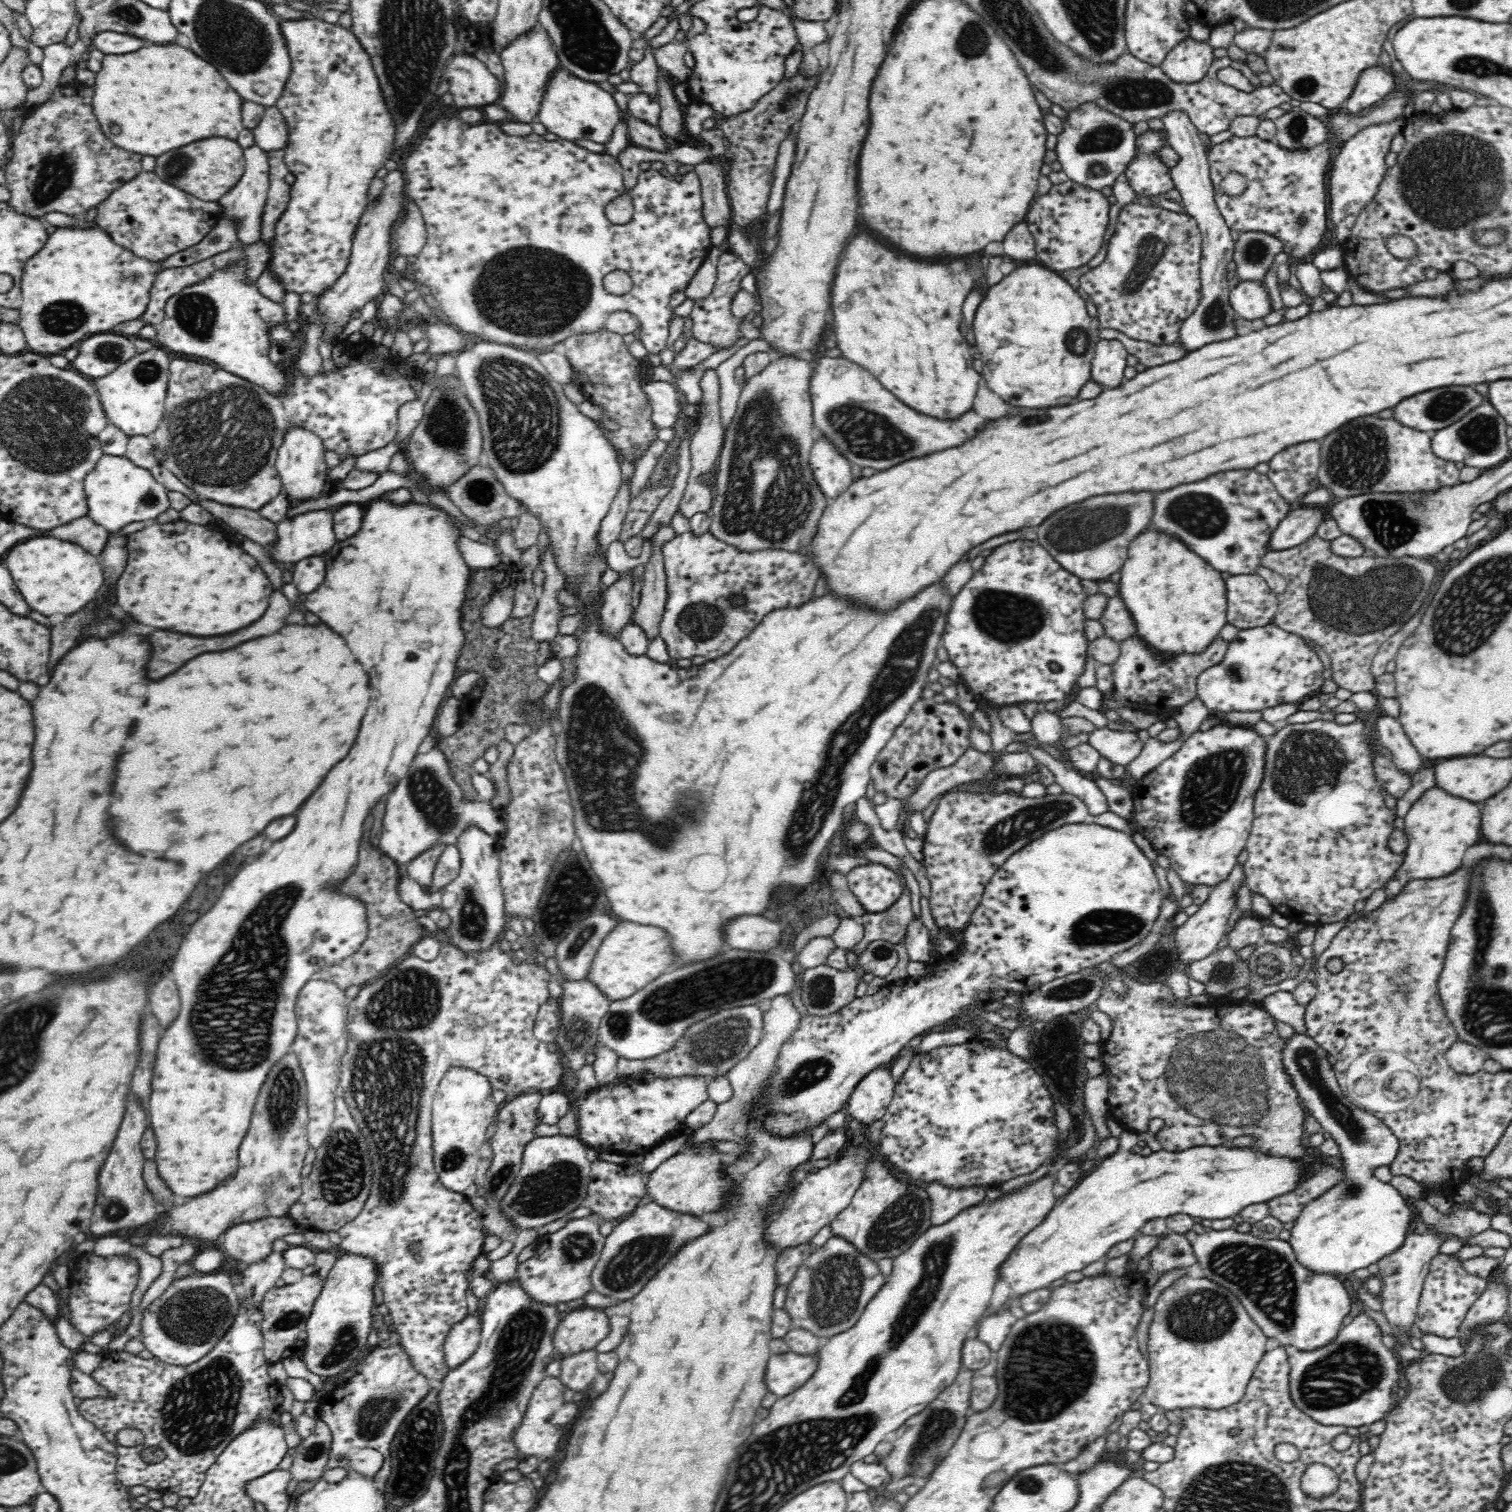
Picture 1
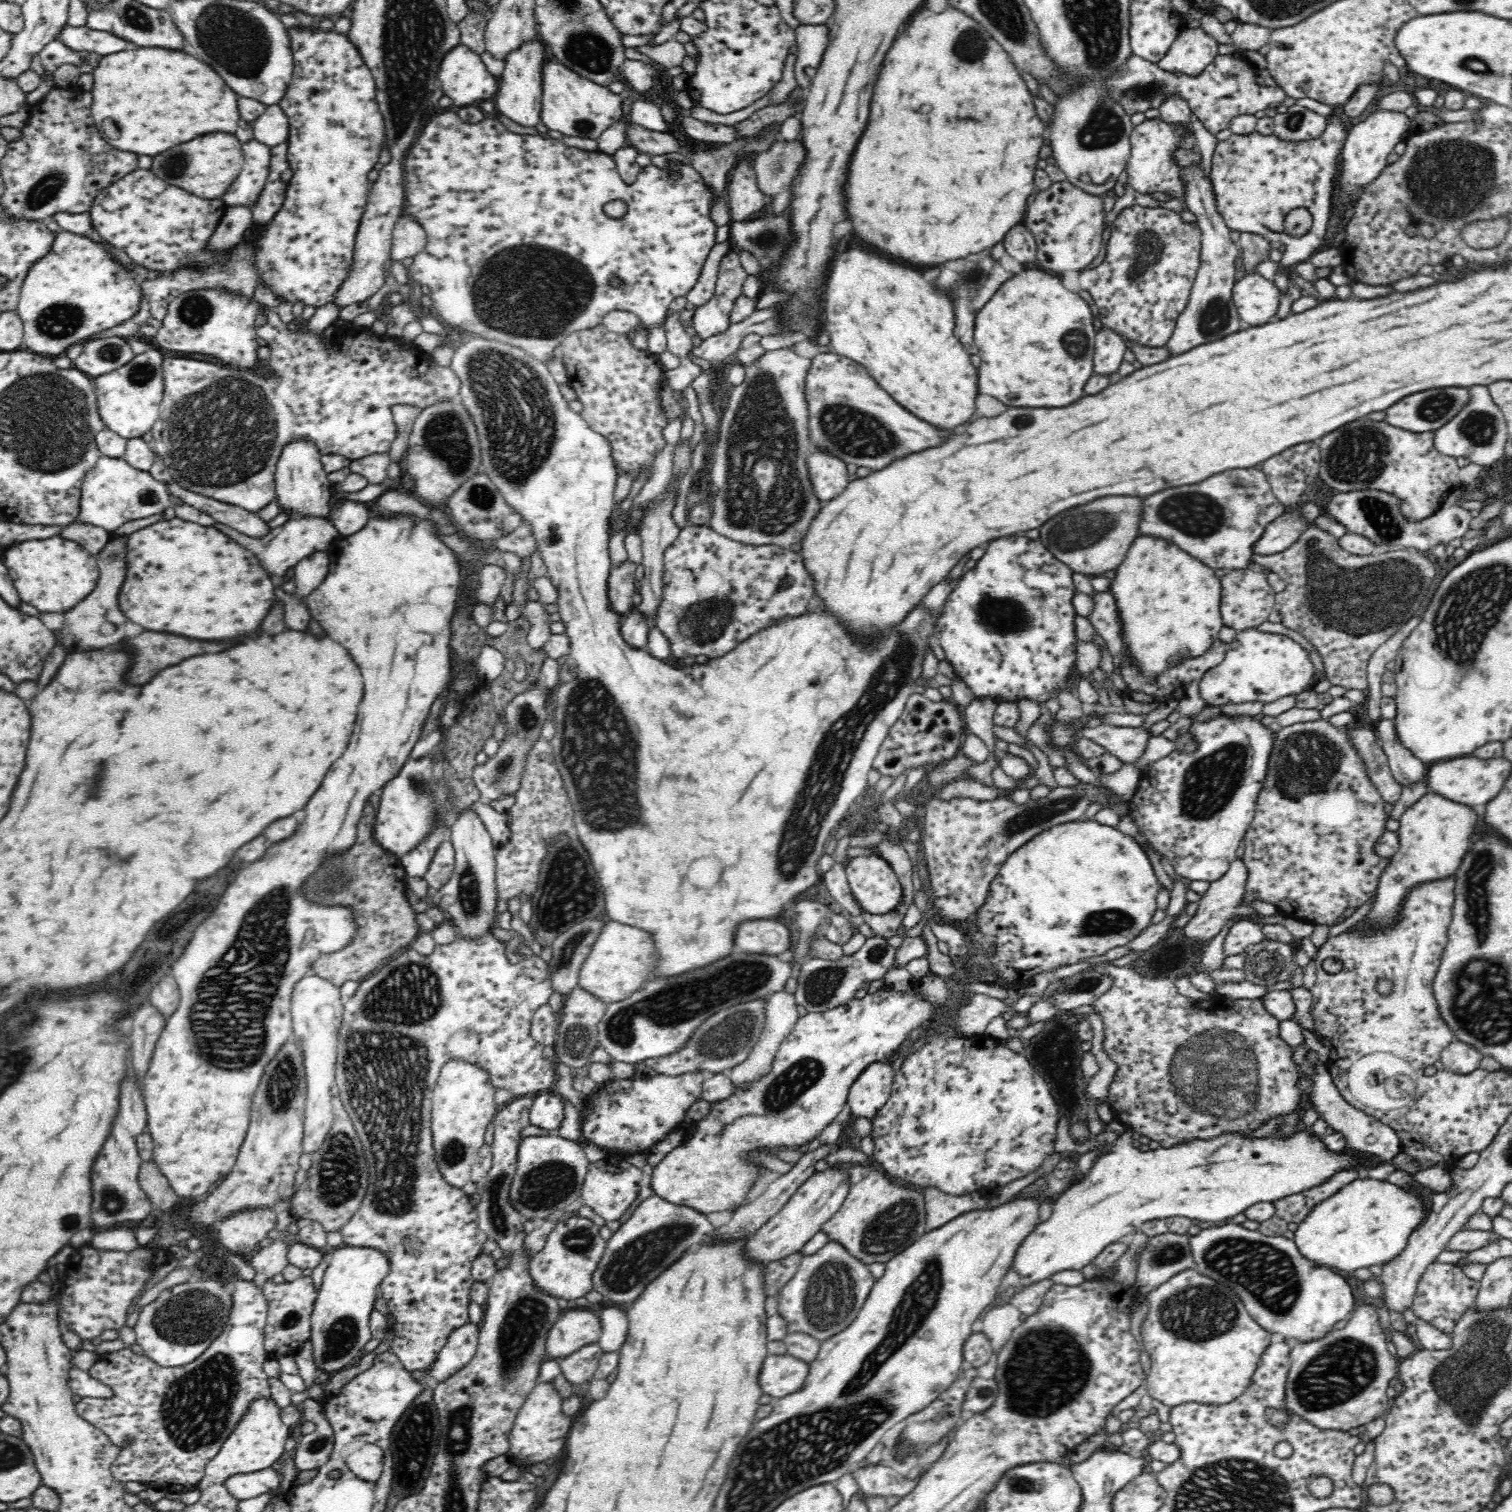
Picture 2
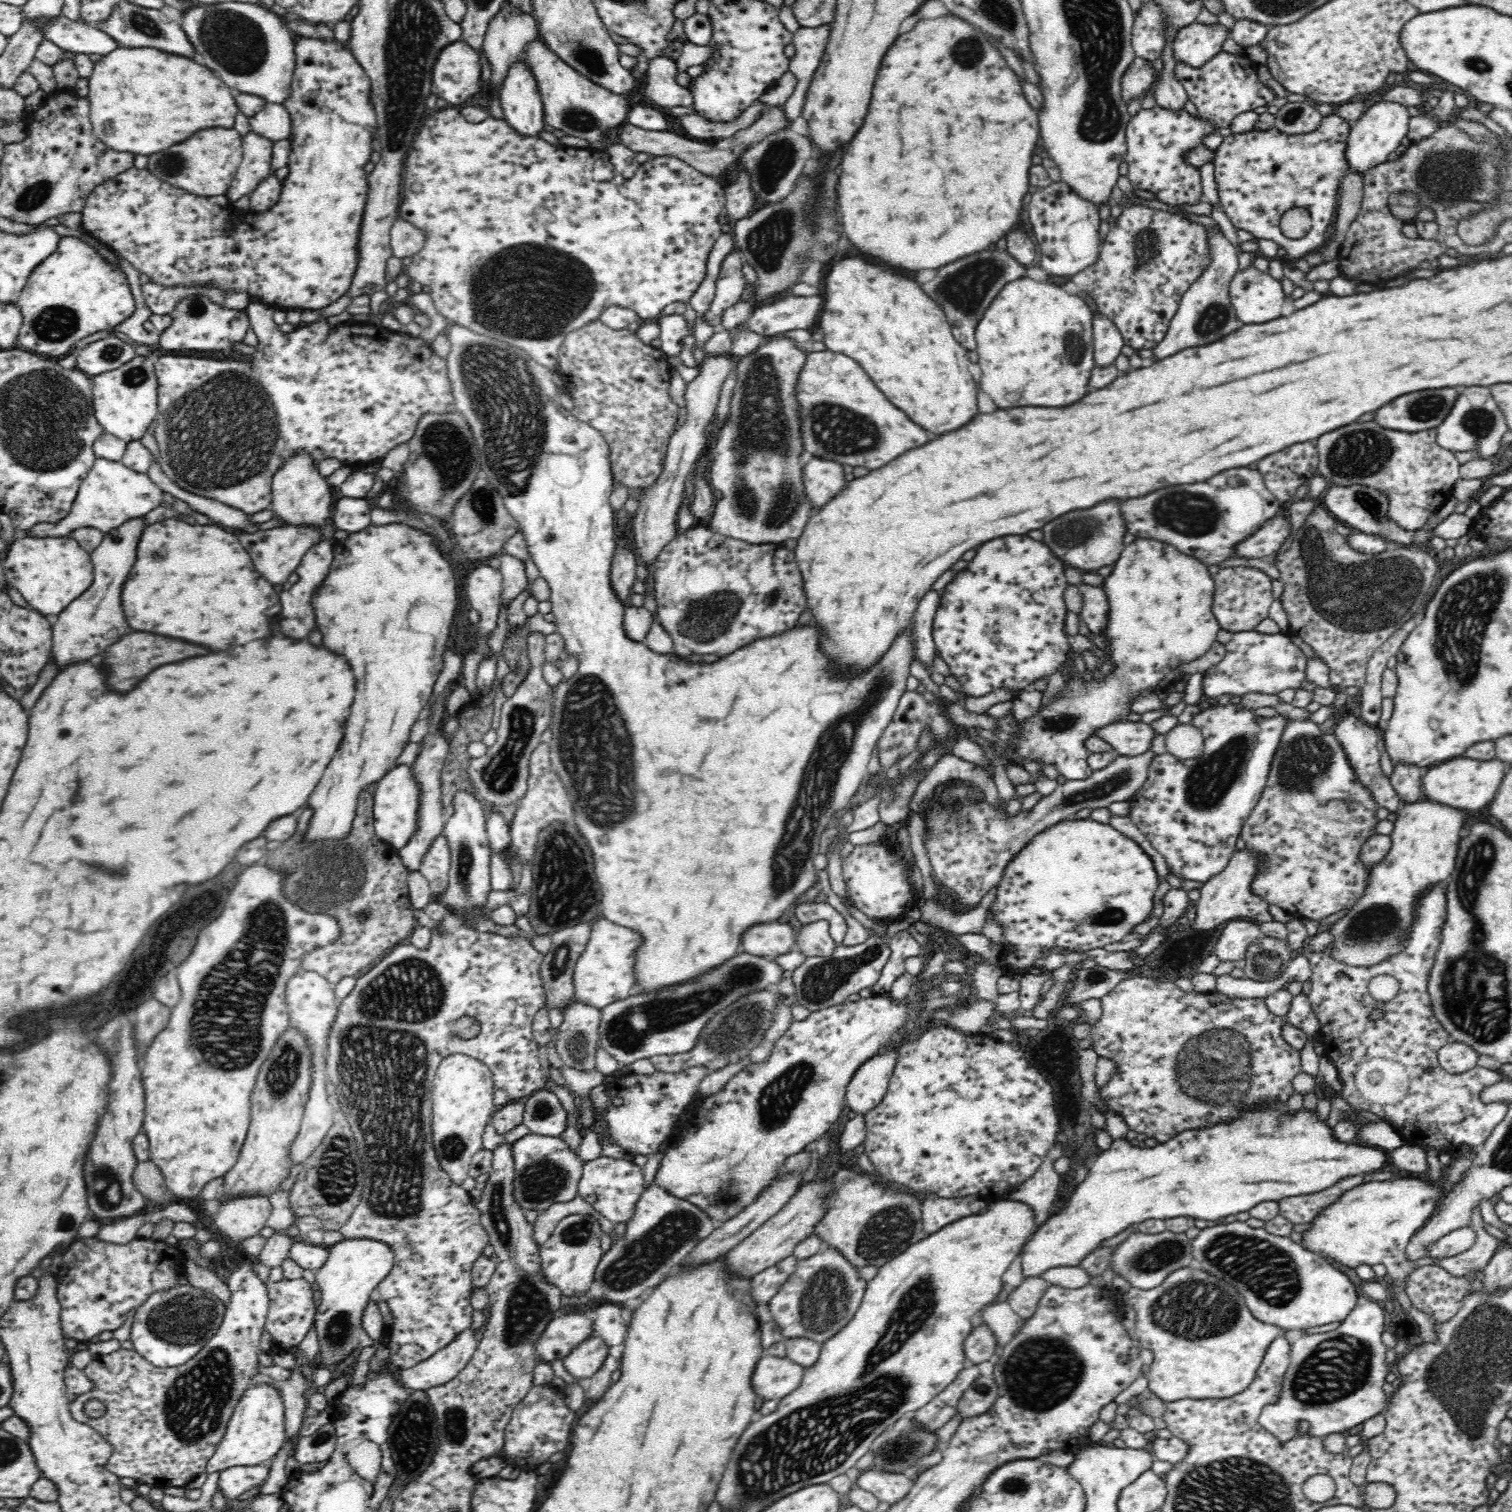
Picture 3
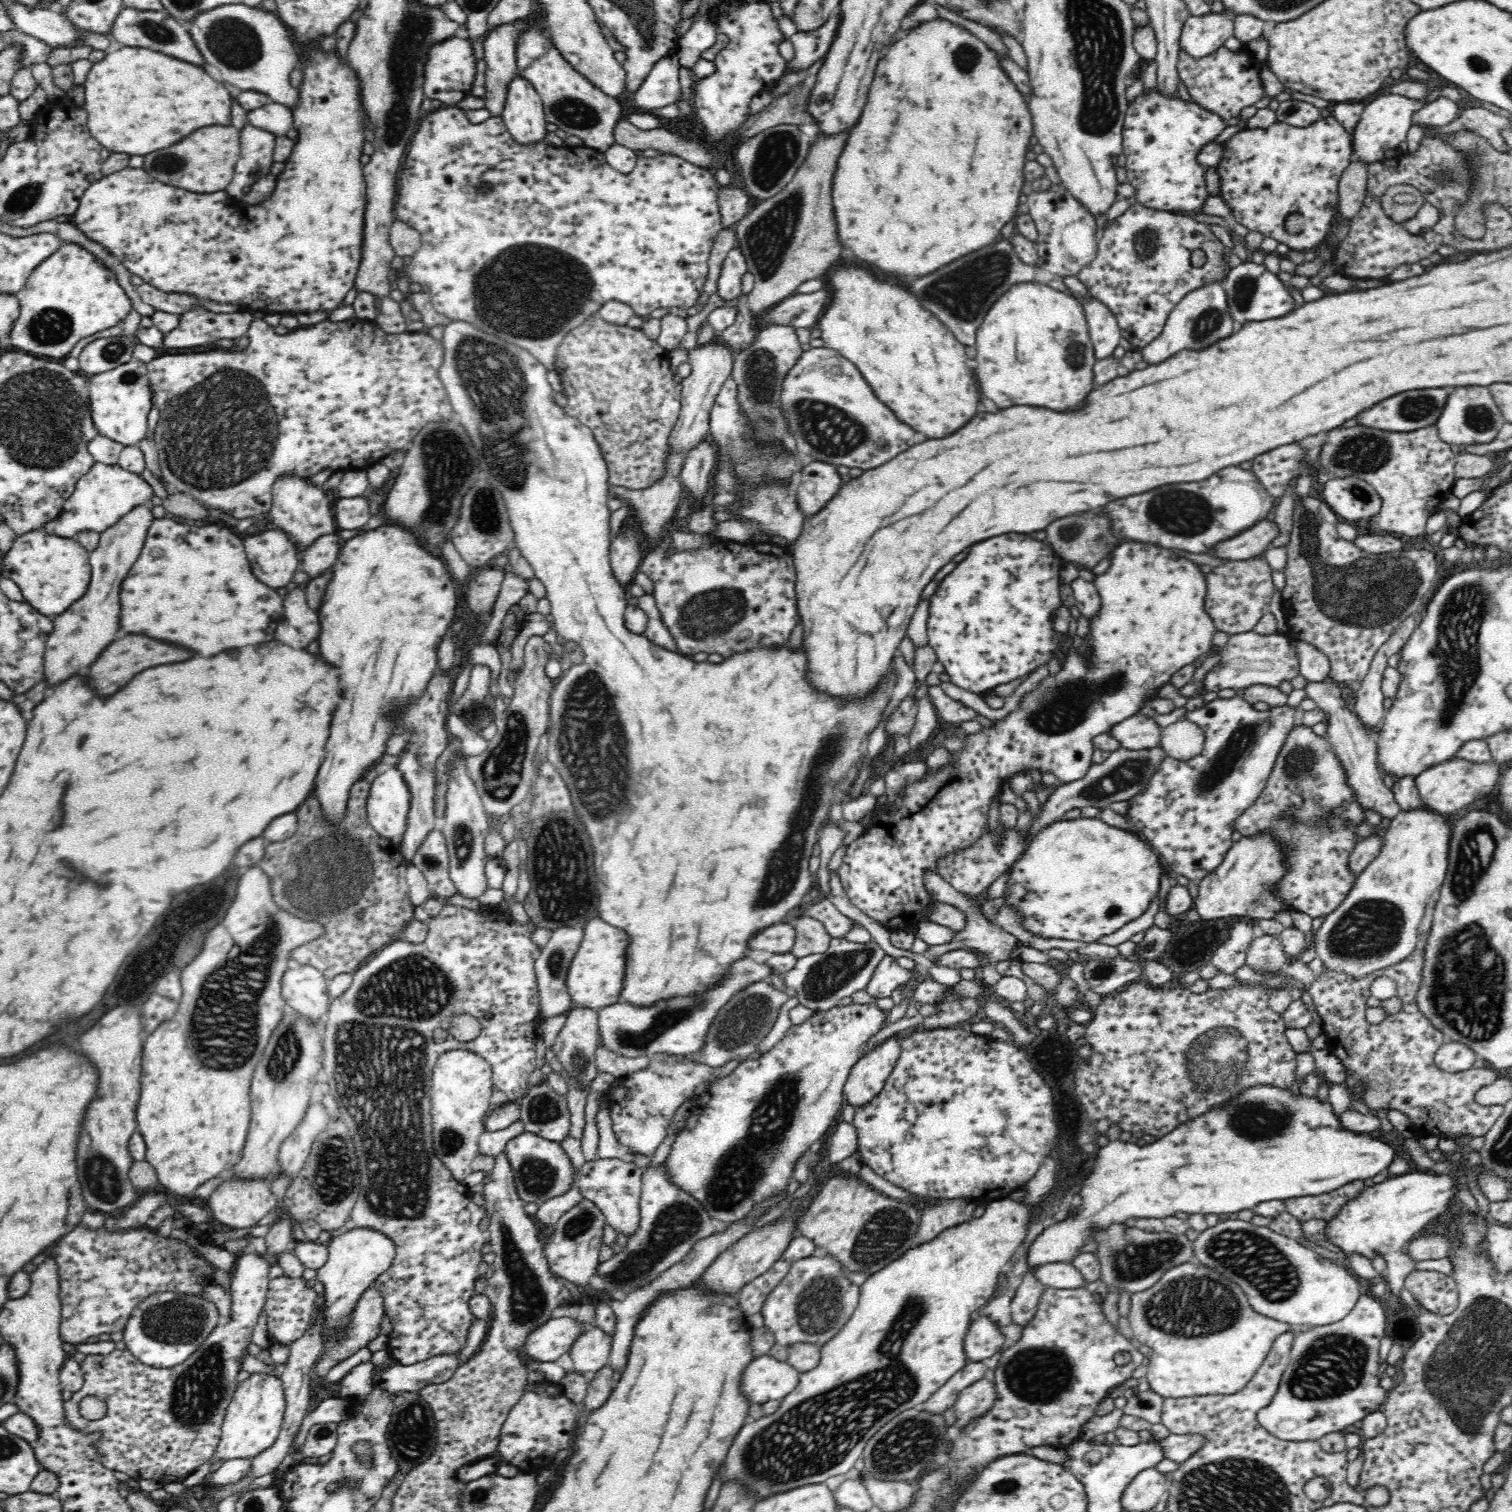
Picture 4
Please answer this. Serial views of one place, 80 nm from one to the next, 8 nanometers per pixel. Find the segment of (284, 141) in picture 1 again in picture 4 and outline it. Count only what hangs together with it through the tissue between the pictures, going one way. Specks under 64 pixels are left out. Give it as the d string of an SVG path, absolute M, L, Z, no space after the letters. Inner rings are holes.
M280 103L265 104L248 112L247 116L252 126L270 133L275 138L286 137L293 128L292 111Z

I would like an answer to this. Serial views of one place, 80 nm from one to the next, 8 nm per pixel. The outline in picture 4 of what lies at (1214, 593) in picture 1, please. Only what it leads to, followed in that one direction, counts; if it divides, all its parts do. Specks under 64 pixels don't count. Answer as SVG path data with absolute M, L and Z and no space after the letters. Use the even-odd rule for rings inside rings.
M1123 541L1119 544L1115 551L1111 554L1111 564L1108 570L1098 575L1093 583L1098 589L1102 610L1098 613L1098 616L1090 622L1090 636L1086 637L1086 643L1090 645L1089 649L1084 654L1075 654L1073 650L1068 652L1066 660L1064 660L1064 666L1062 671L1058 672L1056 676L1049 676L1046 678L1036 690L1032 690L1029 694L1023 696L1023 702L1017 708L1015 712L1012 712L1002 722L995 722L993 728L985 728L983 732L977 734L969 734L968 738L964 740L966 748L961 753L956 753L956 763L953 767L945 771L936 772L934 775L928 775L925 773L924 776L915 783L910 783L903 790L903 797L899 802L899 809L897 811L886 813L876 812L872 818L869 827L865 828L865 833L860 835L852 844L848 845L846 855L843 858L843 863L839 866L836 873L838 874L842 887L846 891L850 902L857 906L866 916L873 918L876 922L887 926L890 930L904 930L904 928L910 928L914 926L916 922L922 919L922 910L926 910L928 906L932 906L935 900L930 897L930 893L926 891L924 887L924 881L922 876L922 870L929 868L930 870L936 871L936 858L942 858L946 856L948 852L952 850L958 850L958 848L966 848L970 846L972 842L976 842L976 838L980 838L982 830L984 830L984 824L986 824L986 816L988 814L988 808L990 808L990 802L992 798L996 797L1000 792L1000 784L1004 780L1008 781L1012 774L1016 772L1026 772L1040 775L1041 772L1052 772L1054 776L1057 776L1062 782L1074 782L1074 780L1080 780L1087 772L1088 769L1093 765L1092 756L1093 751L1093 740L1094 736L1099 734L1108 733L1110 727L1134 716L1138 713L1138 710L1142 708L1142 704L1146 704L1148 700L1153 698L1158 692L1158 688L1167 684L1170 678L1183 666L1192 664L1194 660L1198 659L1201 655L1208 653L1213 646L1214 634L1217 630L1214 621L1210 619L1210 614L1206 613L1205 598L1208 592L1207 580L1200 566L1194 563L1192 560L1183 557L1176 553L1173 549L1164 548L1151 542L1136 542L1136 541Z

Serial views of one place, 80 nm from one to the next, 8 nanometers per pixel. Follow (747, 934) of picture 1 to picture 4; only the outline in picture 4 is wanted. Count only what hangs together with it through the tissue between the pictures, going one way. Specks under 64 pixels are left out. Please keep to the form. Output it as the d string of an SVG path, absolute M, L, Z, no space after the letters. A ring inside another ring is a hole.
M776 923L768 928L758 930L754 936L754 940L748 940L746 948L750 950L766 950L772 954L786 954L791 952L795 943L796 933L788 923Z

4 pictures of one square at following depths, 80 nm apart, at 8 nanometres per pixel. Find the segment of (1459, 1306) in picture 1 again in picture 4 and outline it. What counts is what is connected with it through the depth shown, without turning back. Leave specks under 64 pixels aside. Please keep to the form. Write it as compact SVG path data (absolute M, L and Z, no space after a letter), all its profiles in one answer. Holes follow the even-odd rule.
M1416 1269L1405 1278L1404 1287L1420 1307L1434 1314L1446 1316L1459 1307L1457 1282L1436 1270Z

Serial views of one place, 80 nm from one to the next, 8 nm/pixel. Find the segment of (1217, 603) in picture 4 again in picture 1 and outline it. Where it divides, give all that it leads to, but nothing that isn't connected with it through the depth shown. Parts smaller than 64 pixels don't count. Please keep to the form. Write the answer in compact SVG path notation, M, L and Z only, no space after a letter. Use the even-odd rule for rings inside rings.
M1256 574L1231 575L1225 583L1228 624L1240 630L1274 622L1279 600L1264 578Z

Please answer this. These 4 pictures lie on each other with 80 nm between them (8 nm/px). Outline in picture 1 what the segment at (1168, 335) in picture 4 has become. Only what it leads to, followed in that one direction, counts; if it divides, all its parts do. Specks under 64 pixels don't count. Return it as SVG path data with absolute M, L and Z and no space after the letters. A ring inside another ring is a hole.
M1173 112L1163 118L1166 126L1167 140L1179 155L1179 162L1170 168L1170 177L1174 187L1182 195L1184 211L1197 220L1202 233L1202 298L1196 310L1182 324L1179 330L1179 340L1184 348L1190 351L1198 350L1203 346L1230 340L1234 333L1234 318L1236 311L1228 300L1228 264L1233 260L1235 241L1230 237L1231 228L1226 224L1218 205L1215 202L1213 182L1210 178L1210 164L1207 158L1206 145L1200 140L1199 133L1184 112Z

